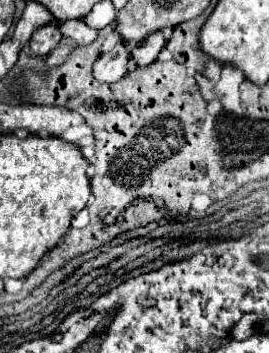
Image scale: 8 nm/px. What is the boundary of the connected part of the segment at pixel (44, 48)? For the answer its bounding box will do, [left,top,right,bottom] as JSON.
[30,24,60,56]

